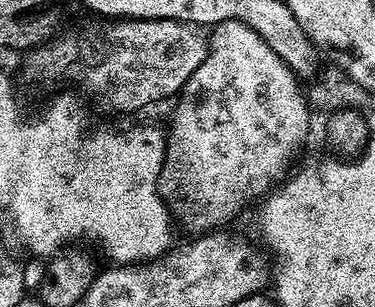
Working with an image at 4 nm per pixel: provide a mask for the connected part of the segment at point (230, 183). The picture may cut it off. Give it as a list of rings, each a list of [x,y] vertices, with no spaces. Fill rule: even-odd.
[[[227,19],[215,24],[210,31],[210,46],[206,61],[202,61],[202,65],[191,74],[190,79],[188,79],[175,100],[175,103],[177,103],[172,115],[171,127],[168,128],[166,135],[164,165],[160,170],[161,194],[168,199],[174,196],[184,198],[191,207],[191,213],[194,214],[193,221],[204,227],[202,229],[212,229],[215,228],[212,226],[220,225],[232,218],[250,199],[256,196],[259,198],[270,191],[276,182],[285,178],[291,168],[292,159],[305,143],[310,131],[310,113],[312,114],[312,109],[303,86],[300,87],[299,84],[301,85],[299,78],[282,61],[282,57],[278,57],[278,53],[274,53],[274,49],[270,49],[270,45],[266,45],[266,41],[262,41],[262,37],[258,37],[258,33],[250,25],[246,25],[237,19]]]

